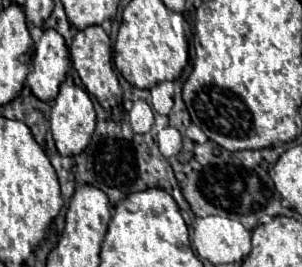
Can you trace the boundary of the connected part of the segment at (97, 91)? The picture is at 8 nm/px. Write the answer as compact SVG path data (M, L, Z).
M90 25L90 27L76 33L76 37L70 45L70 57L72 57L74 69L78 71L78 75L82 79L82 85L86 87L86 91L90 95L94 95L98 99L98 103L104 109L112 109L112 107L122 103L122 89L120 89L118 75L116 75L114 65L112 65L110 37L106 35L106 31L100 25Z

